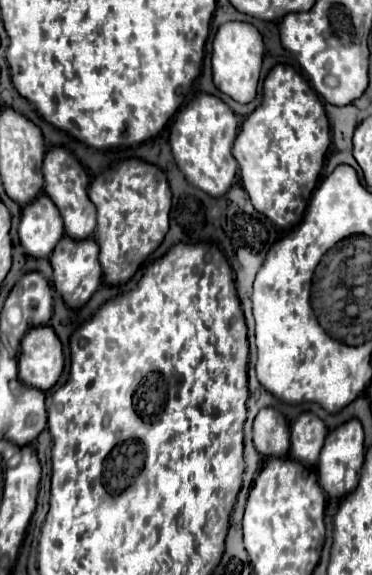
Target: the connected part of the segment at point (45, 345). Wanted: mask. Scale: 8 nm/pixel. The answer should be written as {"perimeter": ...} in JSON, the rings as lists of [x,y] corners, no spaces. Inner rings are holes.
{"perimeter":[[[35,326],[21,340],[19,378],[23,384],[49,390],[63,372],[63,346],[51,326]]]}

